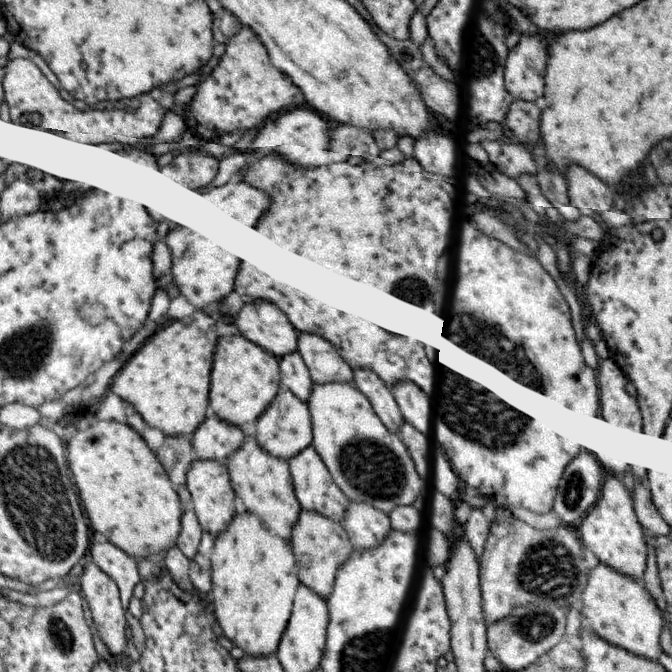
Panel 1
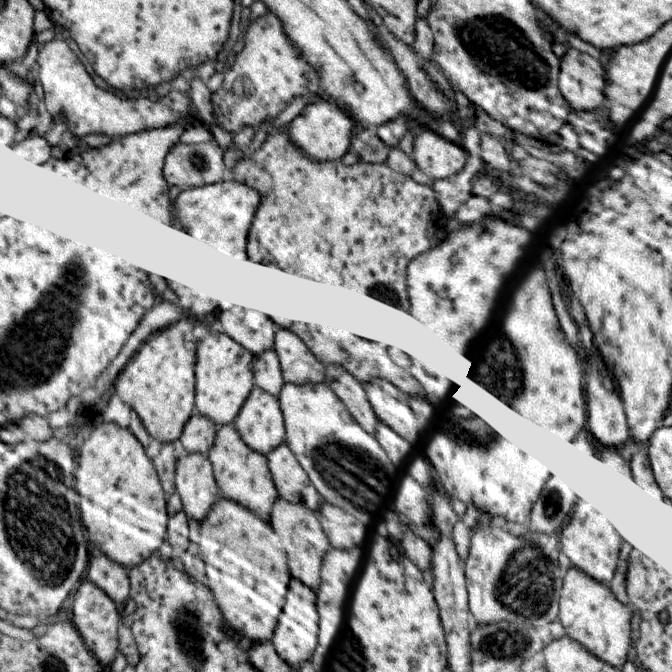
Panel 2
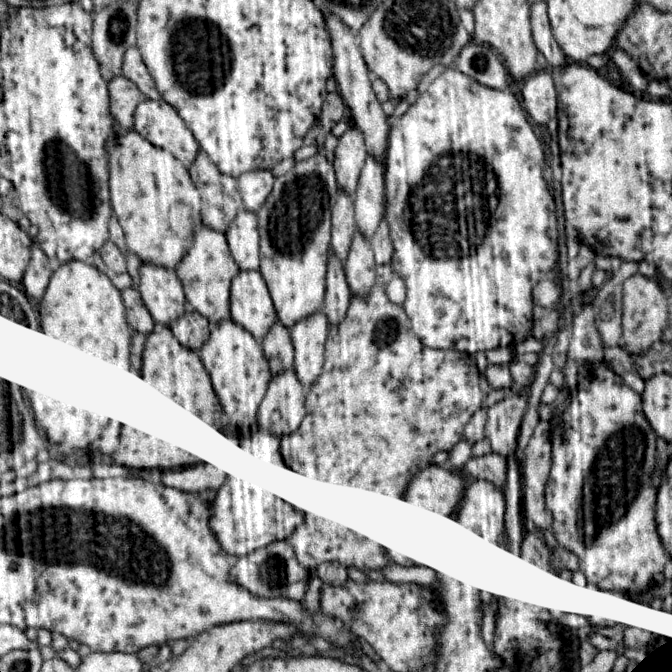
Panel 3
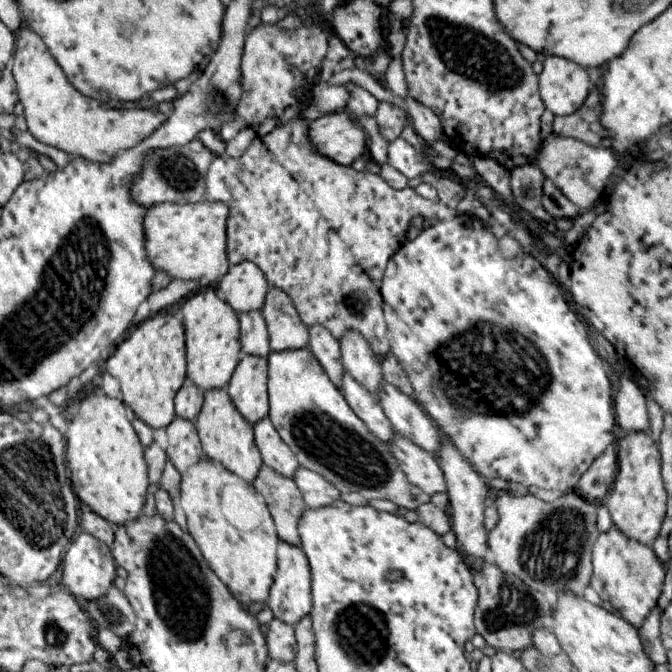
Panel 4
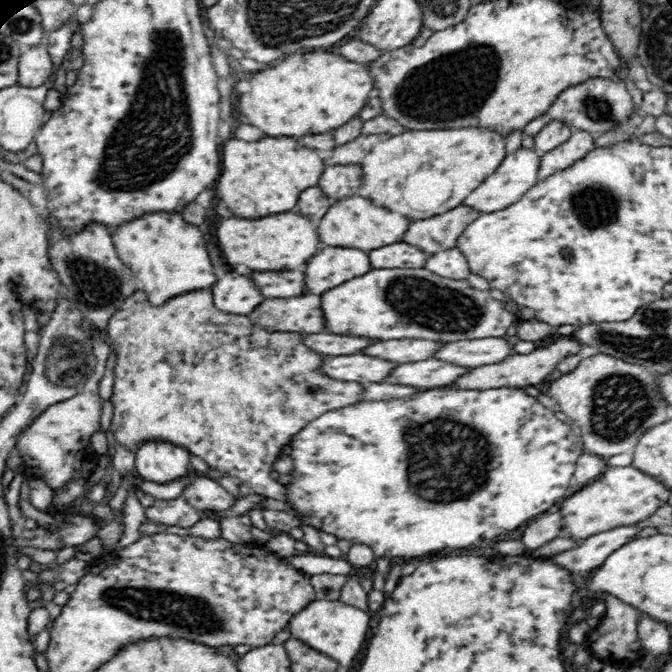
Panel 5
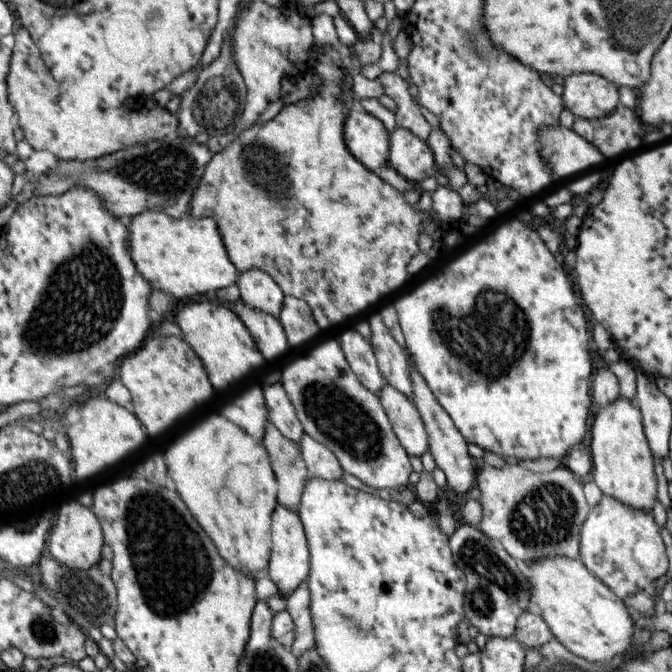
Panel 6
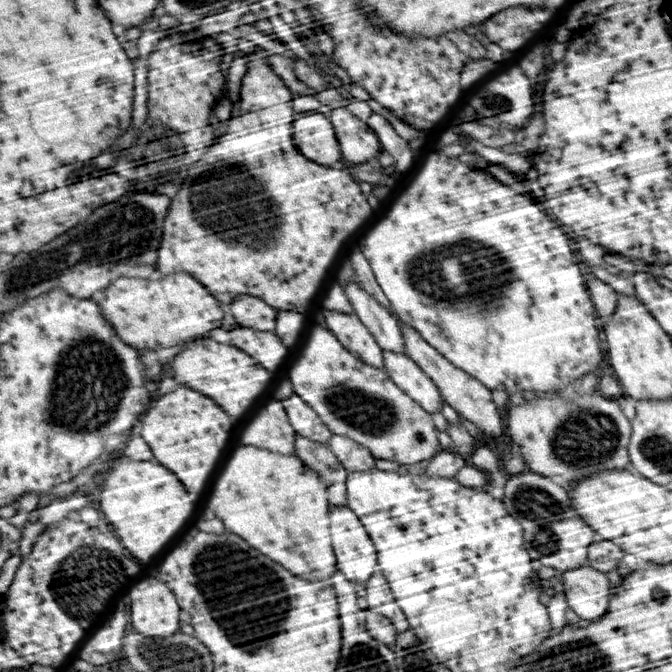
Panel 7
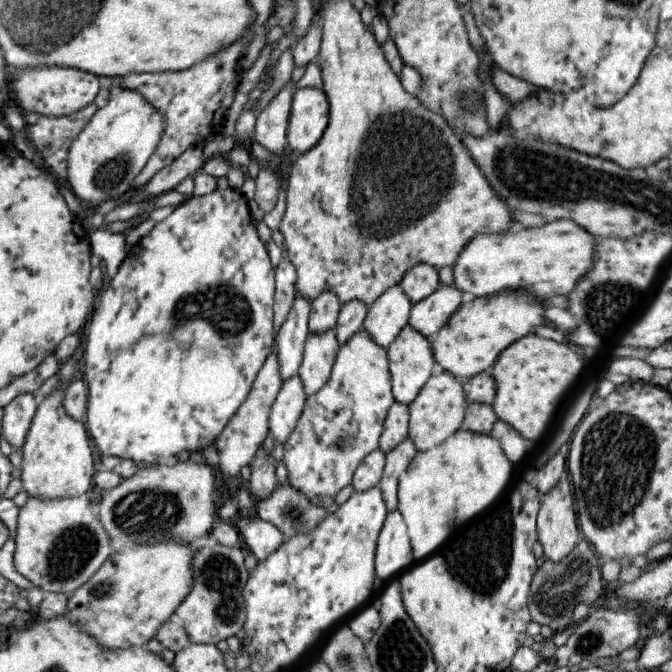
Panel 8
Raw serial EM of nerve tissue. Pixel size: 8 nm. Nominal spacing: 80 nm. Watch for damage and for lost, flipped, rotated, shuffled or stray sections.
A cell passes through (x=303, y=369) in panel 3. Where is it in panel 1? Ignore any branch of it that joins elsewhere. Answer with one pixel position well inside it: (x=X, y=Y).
(x=326, y=366)

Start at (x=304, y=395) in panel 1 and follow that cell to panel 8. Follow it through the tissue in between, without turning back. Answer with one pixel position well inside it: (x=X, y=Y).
(x=428, y=316)

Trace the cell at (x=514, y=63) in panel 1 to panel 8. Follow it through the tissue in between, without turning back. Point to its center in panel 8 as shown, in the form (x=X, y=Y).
(x=57, y=91)

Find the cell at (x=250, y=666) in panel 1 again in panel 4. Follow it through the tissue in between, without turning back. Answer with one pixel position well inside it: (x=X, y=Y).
(x=279, y=637)

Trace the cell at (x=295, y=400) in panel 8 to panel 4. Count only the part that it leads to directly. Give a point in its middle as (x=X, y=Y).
(x=422, y=471)

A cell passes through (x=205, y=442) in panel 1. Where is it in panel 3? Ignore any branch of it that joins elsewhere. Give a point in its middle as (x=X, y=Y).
(x=192, y=328)

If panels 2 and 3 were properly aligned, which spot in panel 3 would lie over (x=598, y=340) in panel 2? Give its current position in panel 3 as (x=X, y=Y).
(x=560, y=145)

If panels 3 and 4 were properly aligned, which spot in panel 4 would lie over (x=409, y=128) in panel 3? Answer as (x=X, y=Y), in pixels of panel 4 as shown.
(x=498, y=470)

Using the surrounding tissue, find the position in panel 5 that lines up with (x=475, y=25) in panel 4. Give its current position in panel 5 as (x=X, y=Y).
(x=145, y=624)

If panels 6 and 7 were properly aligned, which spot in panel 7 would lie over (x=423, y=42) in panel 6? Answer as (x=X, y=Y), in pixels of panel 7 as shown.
(x=332, y=32)

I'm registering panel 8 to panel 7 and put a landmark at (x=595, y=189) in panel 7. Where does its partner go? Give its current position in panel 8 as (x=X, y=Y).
(x=47, y=292)

